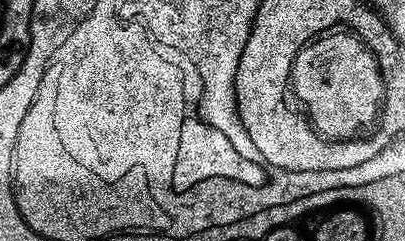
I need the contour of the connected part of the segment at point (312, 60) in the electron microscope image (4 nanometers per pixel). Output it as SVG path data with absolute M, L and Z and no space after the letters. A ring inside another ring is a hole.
M327 32L309 42L296 56L290 73L289 89L294 89L305 117L317 134L327 140L356 139L379 121L386 89L376 56L353 32Z

